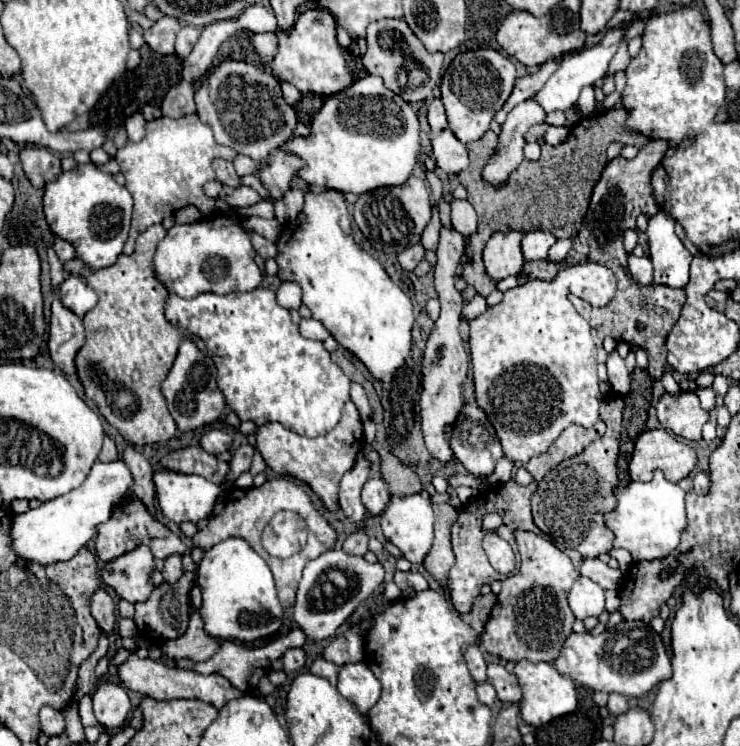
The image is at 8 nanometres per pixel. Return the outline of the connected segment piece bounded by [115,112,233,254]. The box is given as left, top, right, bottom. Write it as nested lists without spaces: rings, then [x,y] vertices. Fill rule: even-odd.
[[[187,114],[183,118],[159,118],[147,124],[147,134],[141,142],[127,142],[117,150],[115,160],[125,176],[125,188],[133,196],[133,222],[129,240],[125,242],[123,254],[133,254],[137,234],[145,232],[155,222],[173,216],[183,206],[197,206],[201,212],[209,212],[215,206],[213,198],[203,194],[203,184],[215,180],[213,160],[233,158],[233,150],[215,142],[213,132],[199,120],[199,114]]]

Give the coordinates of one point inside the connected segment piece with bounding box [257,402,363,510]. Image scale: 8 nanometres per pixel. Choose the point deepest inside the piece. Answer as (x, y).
(321, 461)

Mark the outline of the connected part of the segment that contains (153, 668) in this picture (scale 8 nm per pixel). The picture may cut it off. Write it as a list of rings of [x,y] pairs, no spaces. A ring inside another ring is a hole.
[[[129,654],[129,658],[117,668],[119,680],[133,692],[145,694],[149,698],[155,700],[173,700],[173,698],[195,698],[195,700],[203,700],[207,704],[213,704],[215,708],[221,708],[225,702],[241,696],[243,692],[239,692],[235,686],[231,686],[223,676],[219,674],[199,674],[199,672],[191,672],[191,670],[179,670],[179,668],[171,668],[163,662],[153,662],[149,658],[141,660],[137,654]]]

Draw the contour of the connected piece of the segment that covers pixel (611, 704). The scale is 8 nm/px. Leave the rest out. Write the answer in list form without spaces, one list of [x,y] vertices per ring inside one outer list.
[[[609,694],[607,708],[609,708],[609,712],[611,712],[613,716],[617,716],[617,714],[625,712],[625,710],[629,708],[629,704],[627,704],[627,698],[625,698],[623,694]]]

